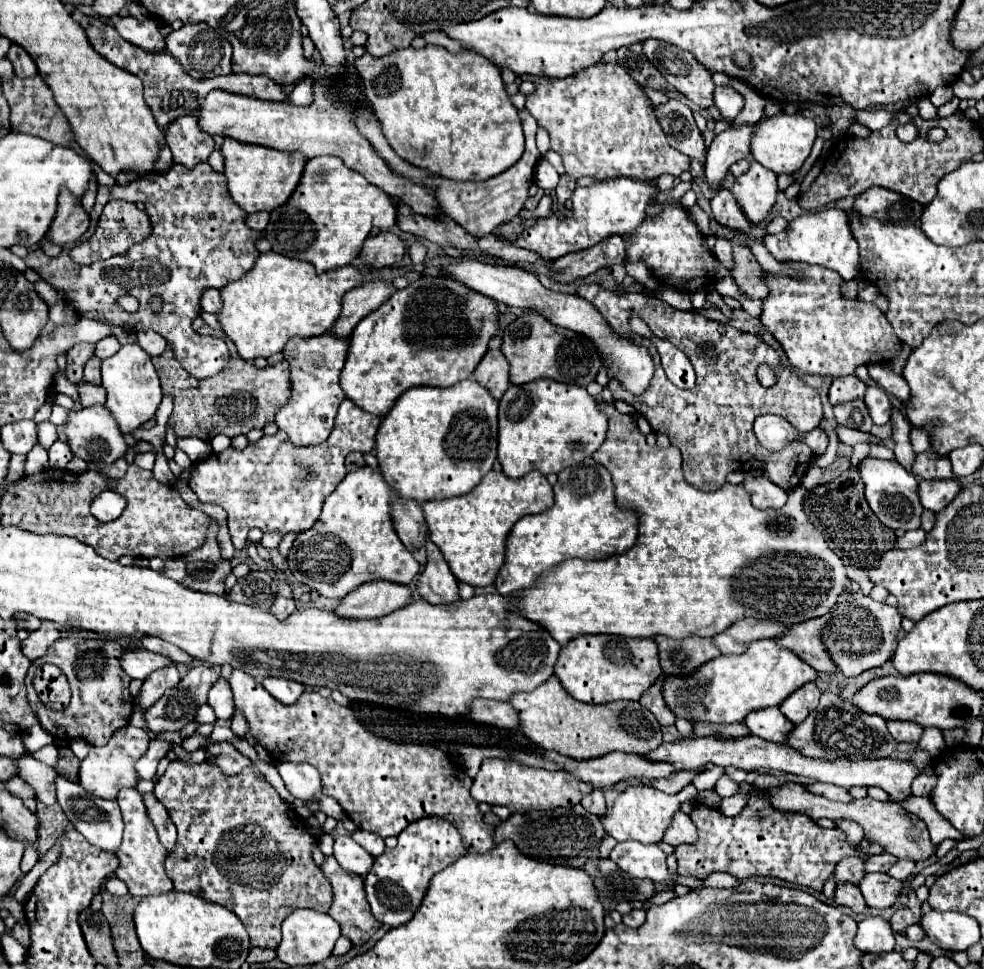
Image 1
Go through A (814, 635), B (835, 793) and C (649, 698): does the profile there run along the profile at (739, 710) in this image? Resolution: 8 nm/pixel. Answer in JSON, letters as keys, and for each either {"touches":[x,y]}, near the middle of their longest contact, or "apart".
{"A":{"touches":[798,656]},"B":"apart","C":{"touches":[665,701]}}

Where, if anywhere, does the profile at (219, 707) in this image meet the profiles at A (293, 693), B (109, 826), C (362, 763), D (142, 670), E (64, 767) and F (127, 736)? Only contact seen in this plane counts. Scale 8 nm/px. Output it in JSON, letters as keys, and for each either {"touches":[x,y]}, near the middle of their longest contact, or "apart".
{"A":"apart","B":"apart","C":{"touches":[232,695]},"D":"apart","E":"apart","F":"apart"}

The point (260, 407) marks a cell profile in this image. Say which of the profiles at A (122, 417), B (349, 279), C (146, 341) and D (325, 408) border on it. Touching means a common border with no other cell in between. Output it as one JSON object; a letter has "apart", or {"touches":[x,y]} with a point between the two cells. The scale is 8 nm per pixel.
{"A":{"touches":[157,374]},"B":{"touches":[243,358]},"C":{"touches":[161,353]},"D":{"touches":[290,388]}}

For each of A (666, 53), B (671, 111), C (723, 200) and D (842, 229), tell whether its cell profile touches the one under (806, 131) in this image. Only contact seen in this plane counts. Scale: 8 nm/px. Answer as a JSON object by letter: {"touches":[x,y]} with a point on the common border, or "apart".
{"A":"apart","B":"apart","C":"apart","D":"apart"}

